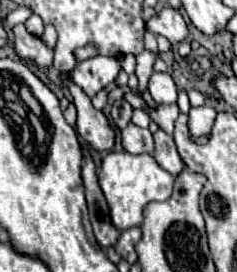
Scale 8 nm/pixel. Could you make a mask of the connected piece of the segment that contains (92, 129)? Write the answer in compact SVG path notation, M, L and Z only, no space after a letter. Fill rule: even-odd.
M62 75L62 83L70 89L70 93L74 97L74 105L78 109L76 125L78 125L80 139L86 141L92 149L110 151L114 145L114 135L116 135L110 121L104 117L102 111L92 107L90 97L86 97L84 91L72 83L70 75Z

